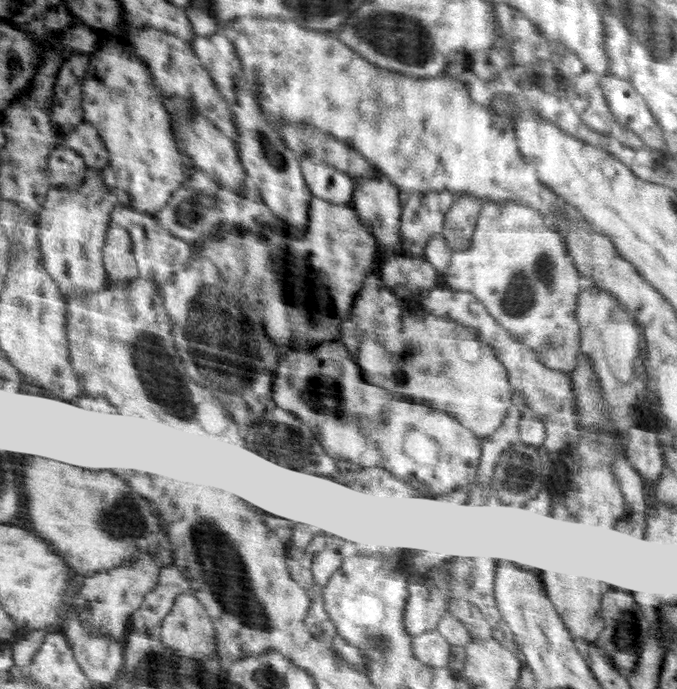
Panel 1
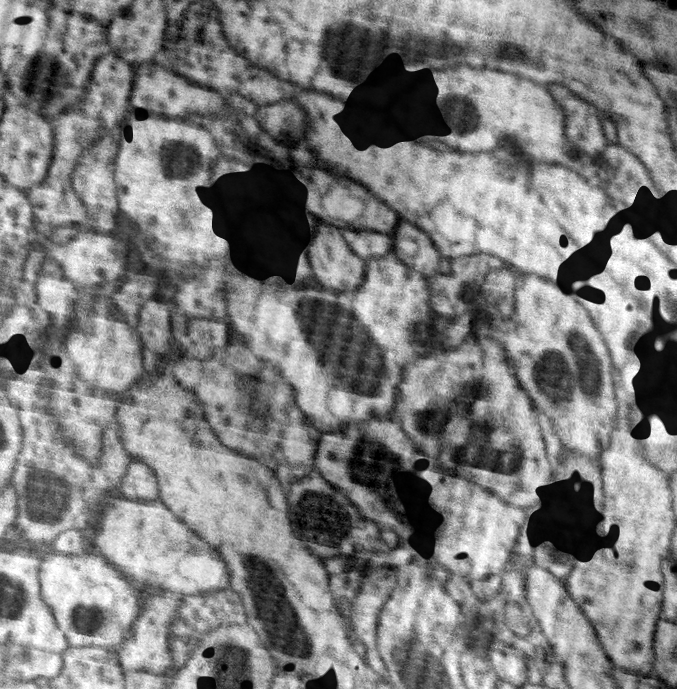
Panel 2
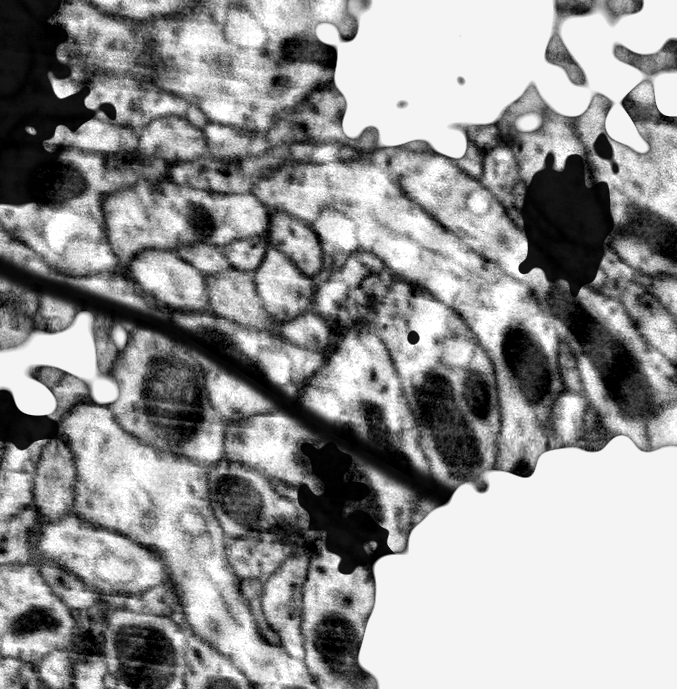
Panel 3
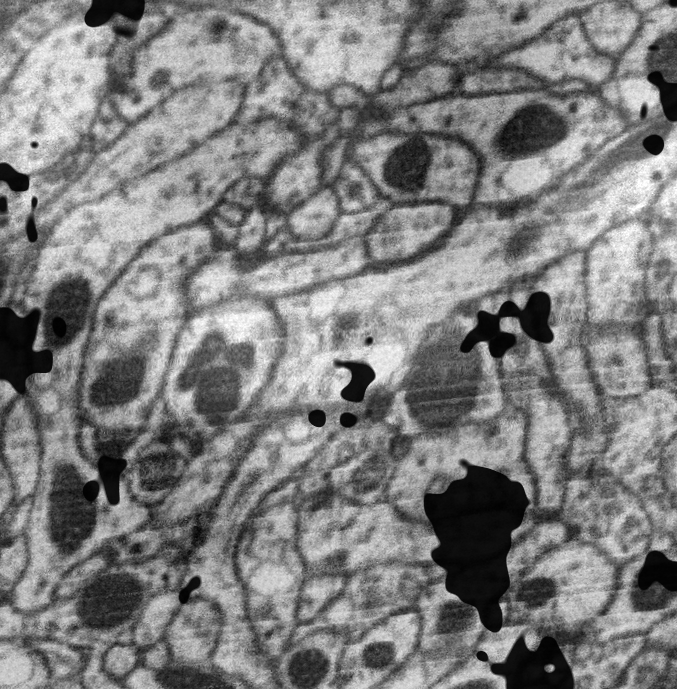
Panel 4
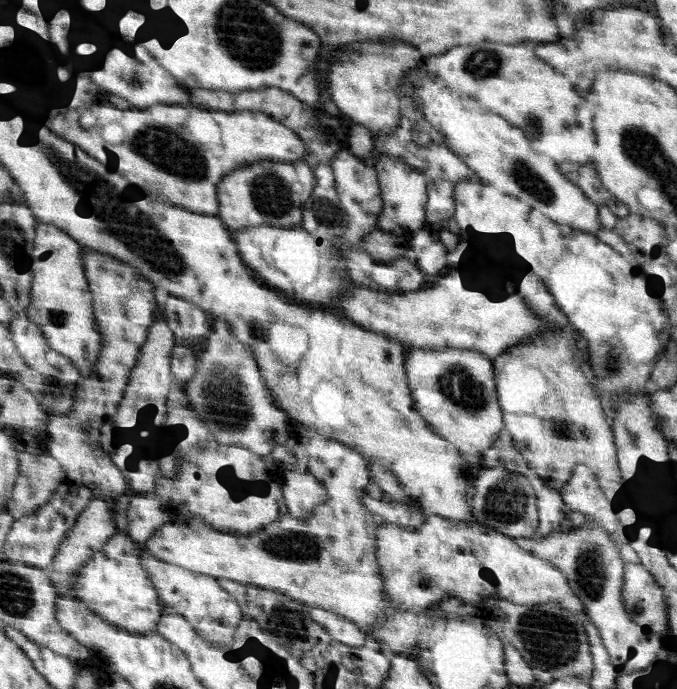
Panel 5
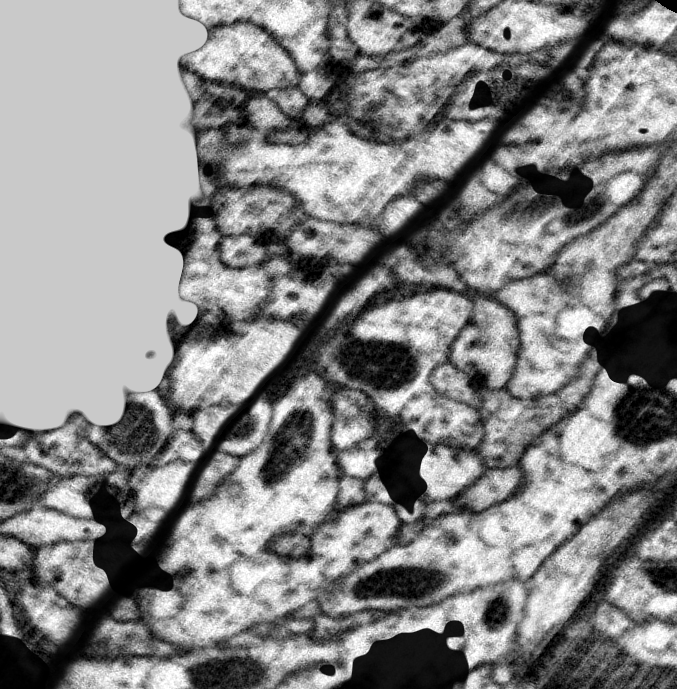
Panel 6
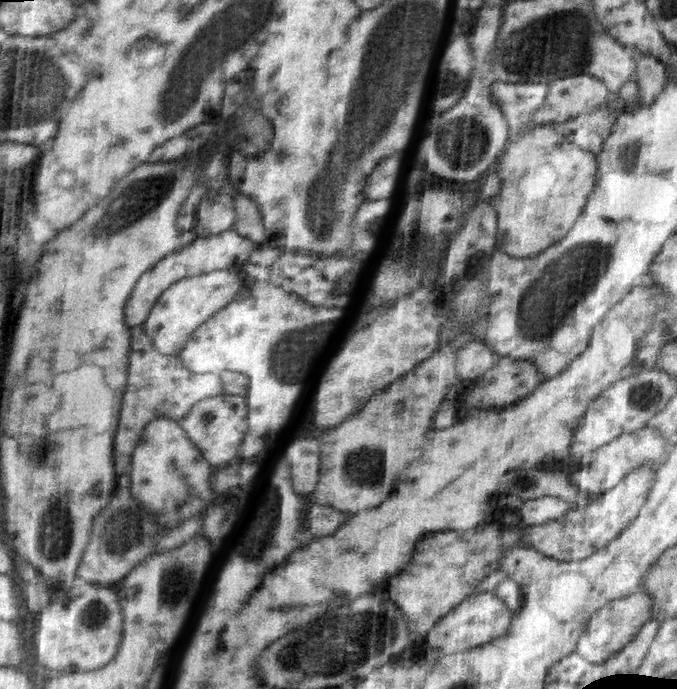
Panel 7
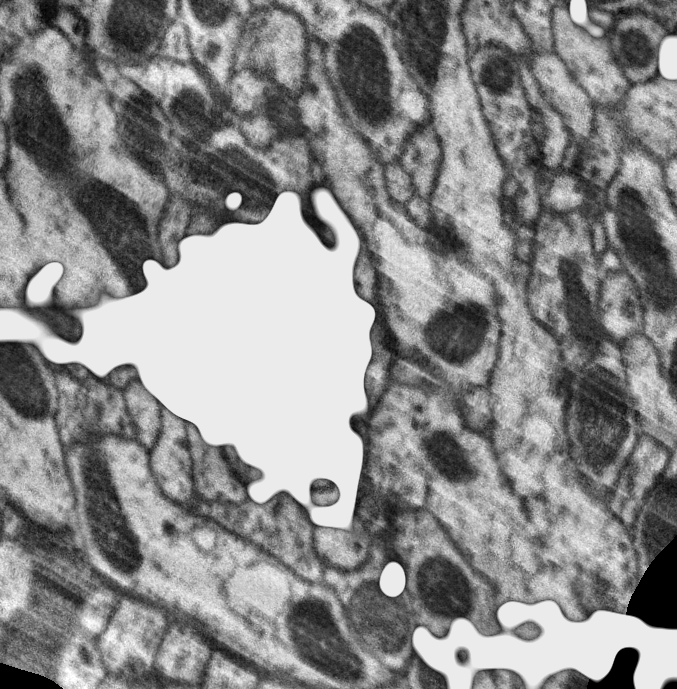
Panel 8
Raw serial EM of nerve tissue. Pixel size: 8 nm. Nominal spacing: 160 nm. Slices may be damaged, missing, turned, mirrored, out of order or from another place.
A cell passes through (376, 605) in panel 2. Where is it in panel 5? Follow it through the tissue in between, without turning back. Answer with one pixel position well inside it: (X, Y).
(342, 628)

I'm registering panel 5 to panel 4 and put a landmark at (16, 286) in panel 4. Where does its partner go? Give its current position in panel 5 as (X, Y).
(659, 328)

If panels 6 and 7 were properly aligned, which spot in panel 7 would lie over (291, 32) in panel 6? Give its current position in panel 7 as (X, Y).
(554, 581)

